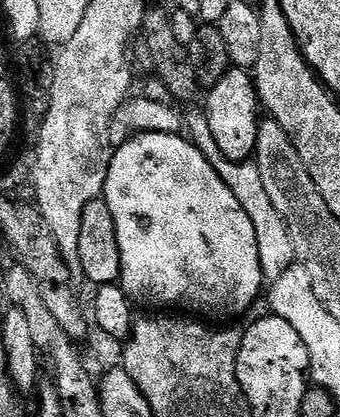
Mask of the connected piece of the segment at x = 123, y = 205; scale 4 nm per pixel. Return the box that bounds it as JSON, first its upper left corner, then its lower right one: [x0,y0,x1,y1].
[103,131,266,319]

